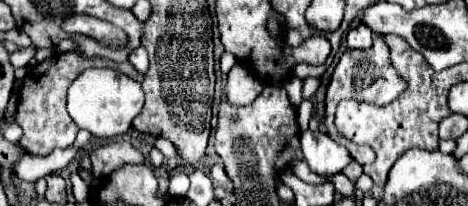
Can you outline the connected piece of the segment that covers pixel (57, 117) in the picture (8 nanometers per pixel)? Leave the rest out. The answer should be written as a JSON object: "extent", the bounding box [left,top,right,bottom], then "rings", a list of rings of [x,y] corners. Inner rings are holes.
{"extent":[16,53,108,155],"rings":[[[62,53],[54,55],[52,59],[38,63],[34,69],[26,73],[22,91],[20,91],[20,101],[18,101],[18,115],[16,123],[24,129],[24,137],[20,139],[20,145],[32,153],[32,155],[48,155],[52,149],[60,147],[66,149],[74,143],[78,125],[70,115],[66,113],[66,91],[70,83],[76,79],[76,75],[82,73],[82,69],[88,67],[102,67],[108,65],[106,59],[96,59],[96,57],[82,57],[80,53]],[[104,61],[104,63],[102,63]]]}

